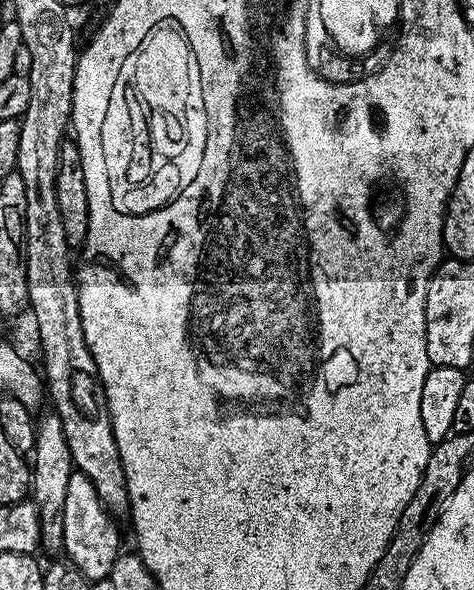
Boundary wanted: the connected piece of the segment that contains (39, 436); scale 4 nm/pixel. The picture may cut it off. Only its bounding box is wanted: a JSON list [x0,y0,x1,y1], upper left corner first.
[30,410,74,554]

